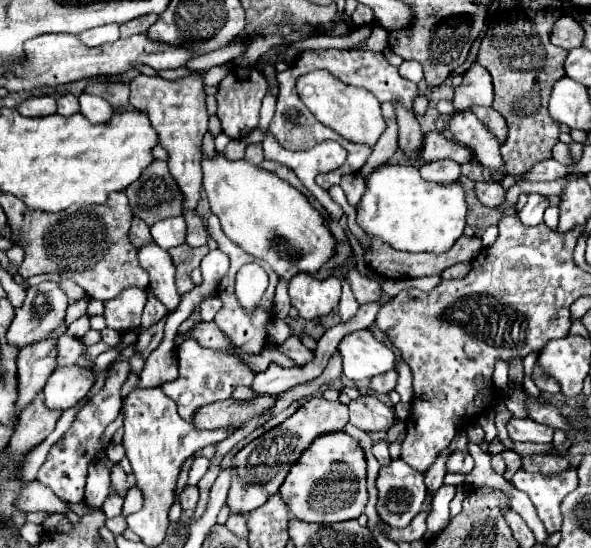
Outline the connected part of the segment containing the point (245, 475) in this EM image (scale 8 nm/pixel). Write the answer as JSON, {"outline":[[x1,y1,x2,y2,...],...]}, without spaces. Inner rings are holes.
{"outline":[[320,396,310,398,282,424,270,428,260,438,252,440,234,456,234,478,228,492,228,506,232,512,250,512,262,506,282,486,288,470,300,458,300,454,322,434,340,432,348,422,348,406,342,402,328,402]]}

